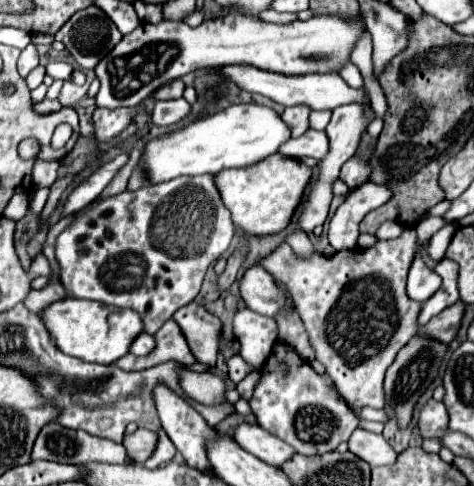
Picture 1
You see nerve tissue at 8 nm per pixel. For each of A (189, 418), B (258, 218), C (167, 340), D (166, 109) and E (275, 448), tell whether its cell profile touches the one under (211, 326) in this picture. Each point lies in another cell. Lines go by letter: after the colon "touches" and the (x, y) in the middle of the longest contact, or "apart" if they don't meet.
A: apart
B: apart
C: touches (185, 338)
D: apart
E: apart

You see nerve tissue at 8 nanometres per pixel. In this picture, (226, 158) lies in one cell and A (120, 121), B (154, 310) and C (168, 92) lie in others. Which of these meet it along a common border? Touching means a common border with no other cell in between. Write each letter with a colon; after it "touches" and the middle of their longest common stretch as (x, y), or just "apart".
A: apart
B: touches (182, 175)
C: apart

